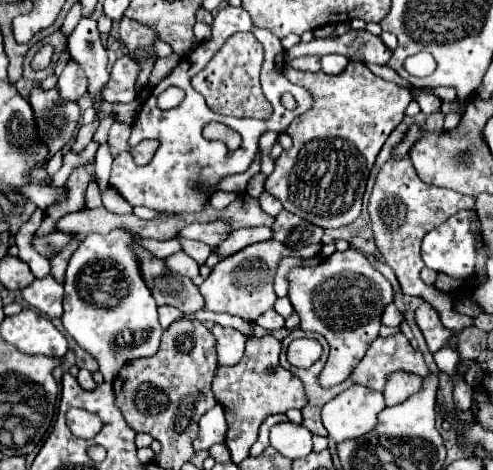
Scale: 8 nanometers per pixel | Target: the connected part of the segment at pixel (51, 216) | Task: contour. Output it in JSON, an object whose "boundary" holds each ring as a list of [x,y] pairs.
{"boundary":[[[93,164],[91,166],[83,166],[83,168],[77,168],[69,180],[65,182],[65,188],[67,188],[67,196],[61,198],[59,202],[55,202],[53,206],[49,206],[45,210],[45,216],[43,216],[43,222],[37,230],[37,236],[47,236],[51,232],[57,232],[57,222],[59,218],[63,218],[65,214],[69,212],[79,212],[79,210],[85,210],[85,190],[87,190],[87,184],[89,184],[89,176],[91,176],[91,170],[93,170]]]}

